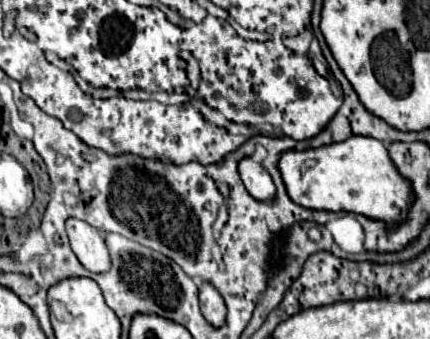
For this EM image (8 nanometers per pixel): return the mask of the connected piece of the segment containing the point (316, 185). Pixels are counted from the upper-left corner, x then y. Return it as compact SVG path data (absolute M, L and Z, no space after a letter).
M352 135L340 143L322 145L306 151L284 151L278 169L290 199L302 207L326 211L352 211L372 219L384 219L398 225L414 199L410 183L392 165L382 141L364 135Z

